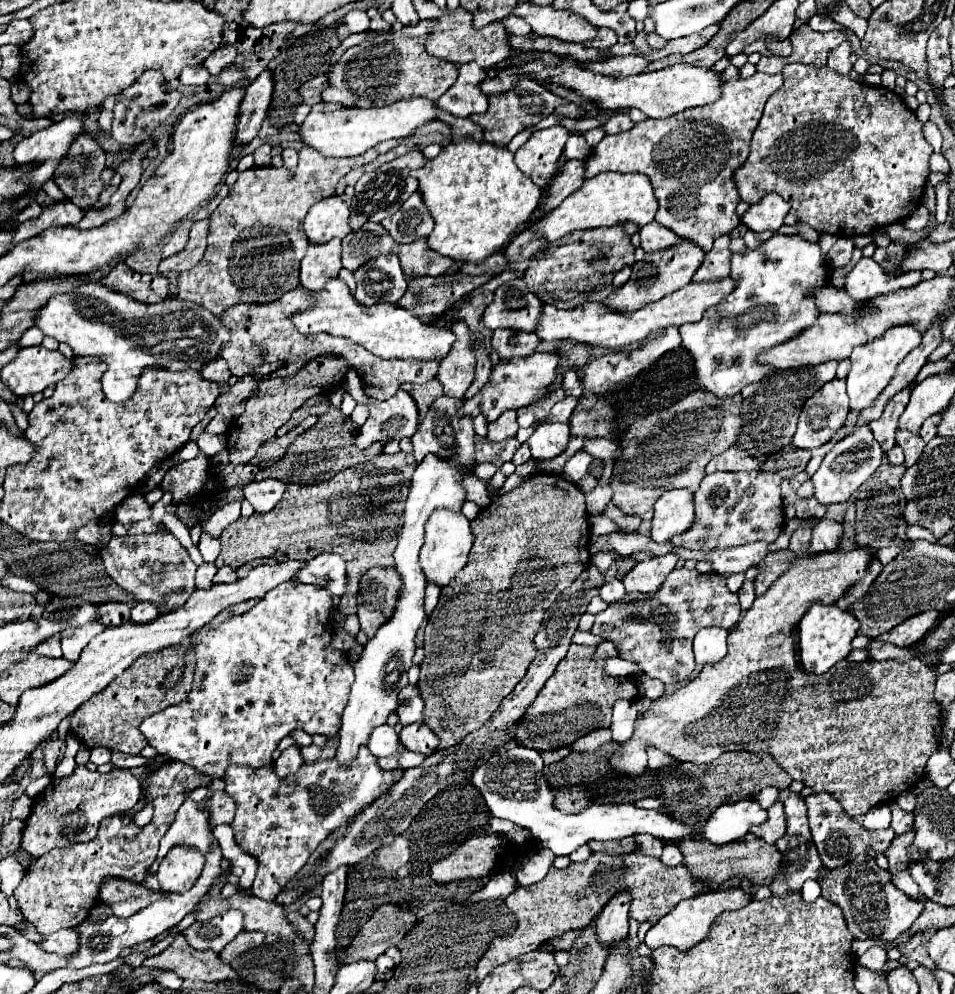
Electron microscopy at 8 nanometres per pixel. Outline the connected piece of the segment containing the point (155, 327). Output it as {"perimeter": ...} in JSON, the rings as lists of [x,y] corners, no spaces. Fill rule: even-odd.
{"perimeter":[[[94,282],[78,286],[76,290],[72,290],[68,294],[56,294],[56,296],[52,296],[50,302],[38,312],[36,326],[44,332],[44,336],[52,336],[58,342],[66,342],[74,350],[74,356],[98,356],[102,362],[106,362],[108,364],[108,372],[104,374],[104,394],[106,394],[108,400],[112,400],[116,404],[126,402],[136,392],[136,382],[138,382],[138,378],[140,378],[140,374],[144,370],[148,370],[148,368],[164,368],[164,370],[172,370],[172,372],[200,370],[200,366],[204,366],[204,362],[210,362],[212,358],[218,358],[224,342],[228,342],[228,328],[222,326],[222,322],[210,310],[204,310],[204,306],[200,306],[200,304],[192,304],[192,302],[186,302],[186,300],[180,300],[180,298],[168,298],[168,300],[164,300],[160,304],[144,304],[144,302],[136,302],[134,298],[126,298],[124,294],[116,294],[114,290],[108,290],[106,286],[94,284]]]}

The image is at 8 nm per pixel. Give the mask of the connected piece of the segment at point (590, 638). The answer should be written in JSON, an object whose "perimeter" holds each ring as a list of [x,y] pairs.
{"perimeter":[[[578,630],[578,632],[574,634],[572,642],[574,642],[574,644],[588,644],[588,646],[592,646],[592,644],[594,644],[594,646],[596,646],[598,642],[604,642],[604,638],[600,638],[600,636],[592,634],[590,630],[588,630],[588,632],[580,632],[580,630]]]}

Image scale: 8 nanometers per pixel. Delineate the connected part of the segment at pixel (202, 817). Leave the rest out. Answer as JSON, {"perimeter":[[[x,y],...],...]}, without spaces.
{"perimeter":[[[186,800],[176,812],[176,818],[170,830],[160,840],[160,852],[150,871],[157,873],[162,858],[174,846],[192,846],[198,852],[208,854],[208,850],[212,850],[212,846],[216,844],[216,838],[212,836],[212,830],[206,820],[208,820],[208,812],[200,810],[194,800]]]}

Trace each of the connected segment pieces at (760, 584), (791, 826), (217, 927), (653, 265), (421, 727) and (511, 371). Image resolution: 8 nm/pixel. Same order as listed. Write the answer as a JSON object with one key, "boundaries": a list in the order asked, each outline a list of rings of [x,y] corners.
{"boundaries":[[[[790,550],[768,554],[768,558],[758,564],[760,574],[756,578],[756,594],[762,596],[772,586],[772,582],[776,582],[788,570],[790,562],[792,562],[792,552]]],[[[788,796],[784,800],[784,810],[788,818],[788,832],[776,842],[776,848],[784,856],[782,866],[790,866],[790,872],[786,874],[790,890],[798,892],[808,878],[816,878],[818,870],[822,868],[822,862],[810,836],[804,796]]],[[[228,910],[216,918],[210,918],[208,922],[194,922],[182,934],[192,948],[214,950],[218,954],[228,942],[232,942],[232,932],[238,932],[240,928],[242,928],[240,910]]],[[[684,240],[678,246],[672,246],[670,250],[646,254],[646,258],[642,262],[636,262],[632,266],[630,280],[624,286],[610,292],[602,302],[604,302],[604,306],[608,306],[612,310],[620,310],[622,314],[632,314],[632,310],[636,310],[640,306],[646,306],[648,302],[660,300],[666,294],[690,284],[694,272],[702,264],[702,260],[704,260],[704,250],[700,250],[700,246],[696,246],[696,244],[688,242],[688,240]]],[[[424,722],[404,726],[402,732],[400,732],[400,740],[408,750],[420,752],[424,756],[430,756],[436,750],[436,746],[440,744],[438,736]]],[[[491,348],[490,360],[494,370],[492,370],[488,382],[482,386],[482,390],[478,394],[474,394],[472,398],[466,398],[462,402],[462,408],[458,410],[460,416],[474,418],[474,416],[482,414],[488,422],[494,422],[506,410],[518,410],[522,406],[532,406],[546,396],[546,386],[556,378],[556,368],[558,368],[558,356],[552,352],[550,354],[534,352],[530,356],[522,356],[522,358],[514,358],[514,360],[506,360],[506,362],[498,364],[500,358],[497,352]]]]}

